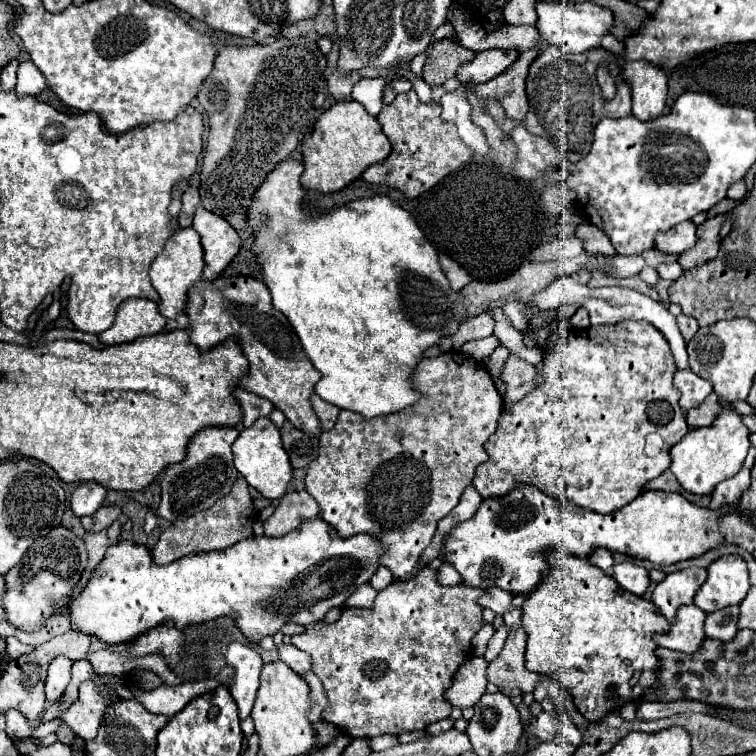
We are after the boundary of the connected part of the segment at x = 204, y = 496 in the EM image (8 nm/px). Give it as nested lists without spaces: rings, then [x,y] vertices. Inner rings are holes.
[[[212,426],[196,432],[188,442],[186,458],[178,464],[168,466],[162,474],[162,500],[158,506],[158,516],[176,522],[210,508],[216,500],[228,494],[238,478],[238,470],[234,468],[232,460],[232,444],[236,438],[238,430],[232,426]]]

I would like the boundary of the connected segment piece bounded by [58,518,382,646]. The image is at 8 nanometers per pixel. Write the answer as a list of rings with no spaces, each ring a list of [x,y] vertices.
[[[322,518],[304,522],[300,528],[278,538],[252,536],[240,540],[232,548],[188,554],[164,566],[152,560],[152,550],[146,546],[134,544],[132,540],[122,540],[106,550],[102,562],[96,566],[82,592],[70,598],[58,612],[66,608],[70,614],[72,630],[94,636],[106,646],[130,644],[138,636],[148,634],[152,628],[168,622],[182,630],[186,626],[202,624],[220,616],[234,618],[246,640],[250,644],[258,644],[264,636],[274,636],[280,632],[280,628],[288,622],[302,626],[316,624],[330,608],[342,606],[360,584],[366,584],[372,578],[380,566],[380,554],[380,544],[374,538],[368,538],[366,534],[340,538],[338,532]]]

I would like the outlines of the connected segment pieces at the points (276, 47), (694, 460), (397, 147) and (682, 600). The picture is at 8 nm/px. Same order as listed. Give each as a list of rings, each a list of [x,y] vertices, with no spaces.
[[[280,38],[268,46],[224,46],[218,50],[210,76],[202,82],[198,102],[210,116],[208,146],[202,166],[200,196],[202,206],[226,218],[236,230],[244,228],[248,200],[260,180],[298,146],[302,130],[316,120],[316,112],[326,100],[326,56],[312,38]]]
[[[718,400],[718,406],[720,406],[718,416],[710,426],[690,430],[670,450],[670,456],[672,456],[670,470],[678,478],[680,486],[694,494],[710,494],[718,482],[726,480],[728,476],[734,476],[742,468],[742,462],[750,448],[750,442],[748,442],[750,430],[742,422],[742,414],[738,414],[726,400]]]
[[[414,90],[398,94],[392,104],[384,106],[378,122],[392,144],[392,154],[362,174],[368,184],[390,186],[414,200],[472,158],[472,150],[460,140],[454,124],[440,120],[440,104],[422,104]]]
[[[684,568],[668,574],[652,592],[652,602],[660,608],[662,616],[672,622],[674,612],[682,604],[692,604],[696,588],[706,580],[704,568]]]

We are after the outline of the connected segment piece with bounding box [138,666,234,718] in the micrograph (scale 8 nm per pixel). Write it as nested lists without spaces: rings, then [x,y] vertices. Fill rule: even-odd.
[[[226,666],[219,675],[212,680],[202,680],[202,682],[188,682],[188,684],[180,684],[180,686],[158,686],[150,692],[142,690],[142,694],[138,696],[138,700],[152,710],[154,714],[164,714],[164,716],[172,716],[176,712],[180,712],[194,696],[204,694],[212,688],[224,684],[229,686],[234,676],[234,670],[230,666]]]

